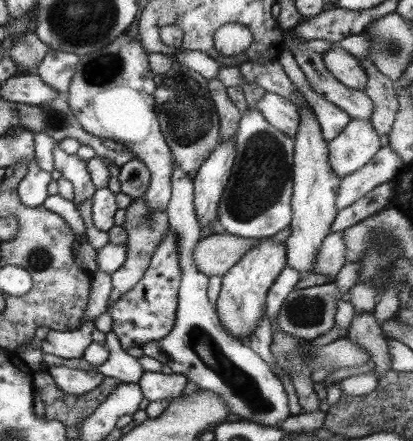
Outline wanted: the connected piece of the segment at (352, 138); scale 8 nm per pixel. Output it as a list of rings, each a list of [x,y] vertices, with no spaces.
[[[350,119],[345,129],[326,144],[334,175],[340,179],[367,164],[380,149],[379,133],[369,121]]]

